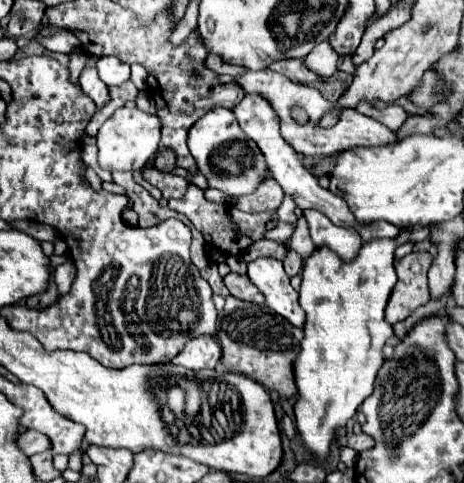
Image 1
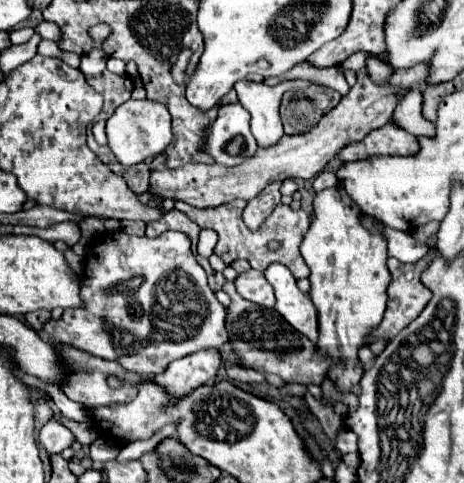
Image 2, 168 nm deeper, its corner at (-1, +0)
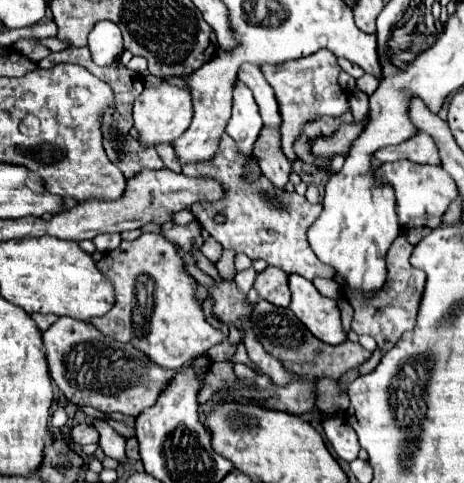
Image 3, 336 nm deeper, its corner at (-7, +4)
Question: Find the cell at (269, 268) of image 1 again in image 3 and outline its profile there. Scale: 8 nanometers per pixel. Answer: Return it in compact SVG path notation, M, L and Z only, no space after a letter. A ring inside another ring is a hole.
M290 275L290 291L290 309L316 339L328 345L340 345L346 341L346 333L340 323L338 303L334 299L320 295L312 281L306 281L300 275Z

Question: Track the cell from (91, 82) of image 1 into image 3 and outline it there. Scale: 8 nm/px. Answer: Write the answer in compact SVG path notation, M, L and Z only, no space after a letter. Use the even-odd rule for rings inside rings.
M112 21L96 23L96 27L90 31L88 47L92 51L92 59L96 65L114 63L124 51L120 29Z

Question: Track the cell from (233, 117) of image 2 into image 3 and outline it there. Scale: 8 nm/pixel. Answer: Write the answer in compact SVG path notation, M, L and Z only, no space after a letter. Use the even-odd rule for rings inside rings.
M236 81L232 119L226 127L226 133L236 141L240 149L252 149L262 125L264 123L258 113L258 105L254 101L252 91L242 81Z

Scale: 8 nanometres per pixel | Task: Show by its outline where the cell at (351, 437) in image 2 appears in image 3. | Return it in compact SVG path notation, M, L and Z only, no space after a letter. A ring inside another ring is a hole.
M326 417L322 425L324 425L326 439L334 447L336 455L344 461L354 461L358 457L360 445L358 445L356 431L348 427L348 421L344 417Z

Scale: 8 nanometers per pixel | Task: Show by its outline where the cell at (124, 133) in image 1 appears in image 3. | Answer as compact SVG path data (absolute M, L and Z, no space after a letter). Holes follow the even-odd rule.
M162 81L156 87L146 87L134 103L134 127L140 131L140 143L156 145L156 143L172 143L178 139L190 125L194 117L194 103L192 103L192 89L172 85Z

